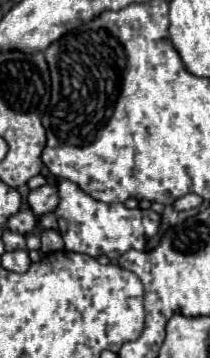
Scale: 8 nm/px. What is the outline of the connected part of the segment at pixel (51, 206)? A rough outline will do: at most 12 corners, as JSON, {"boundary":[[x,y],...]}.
{"boundary":[[57,186],[31,190],[27,200],[37,218],[59,204]]}

